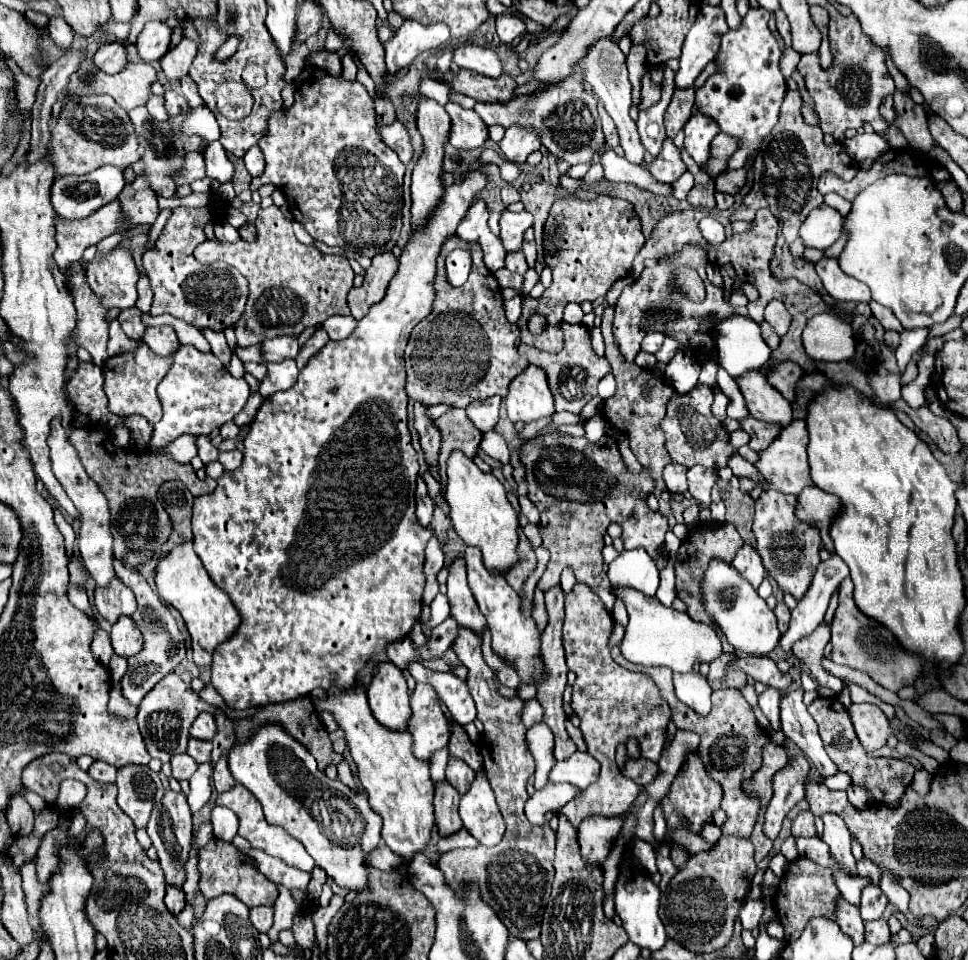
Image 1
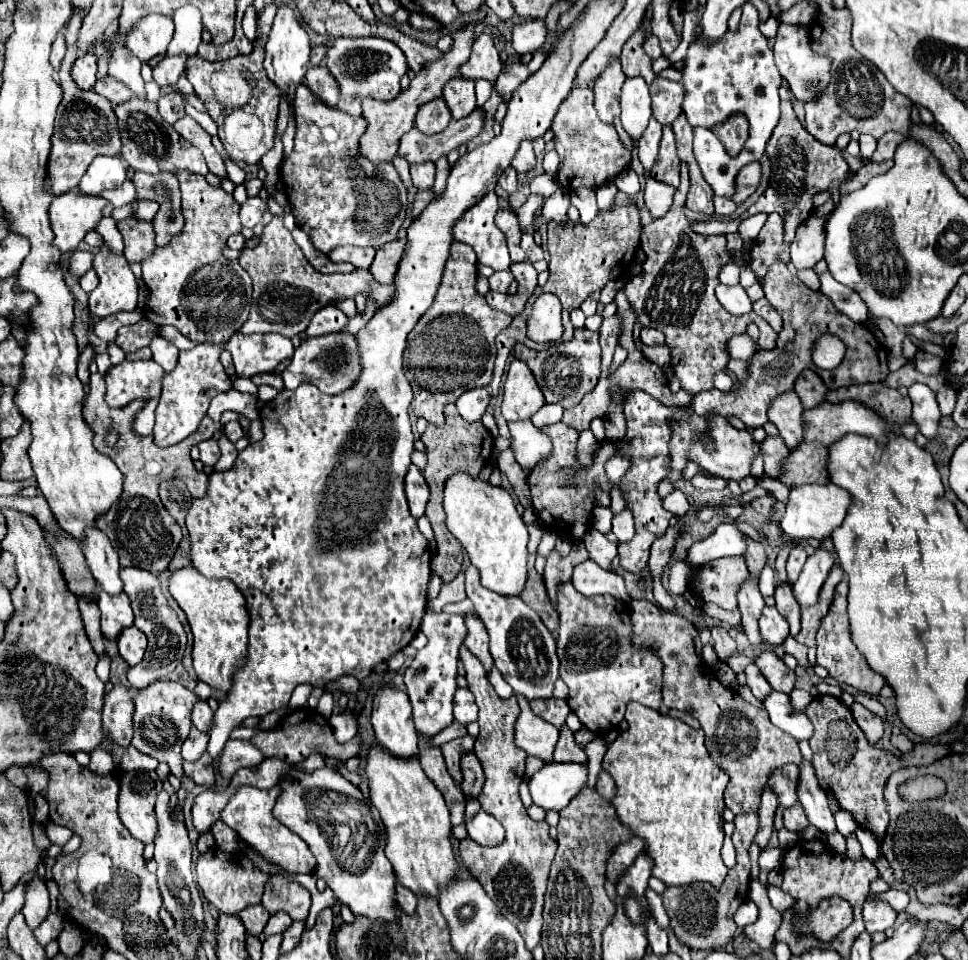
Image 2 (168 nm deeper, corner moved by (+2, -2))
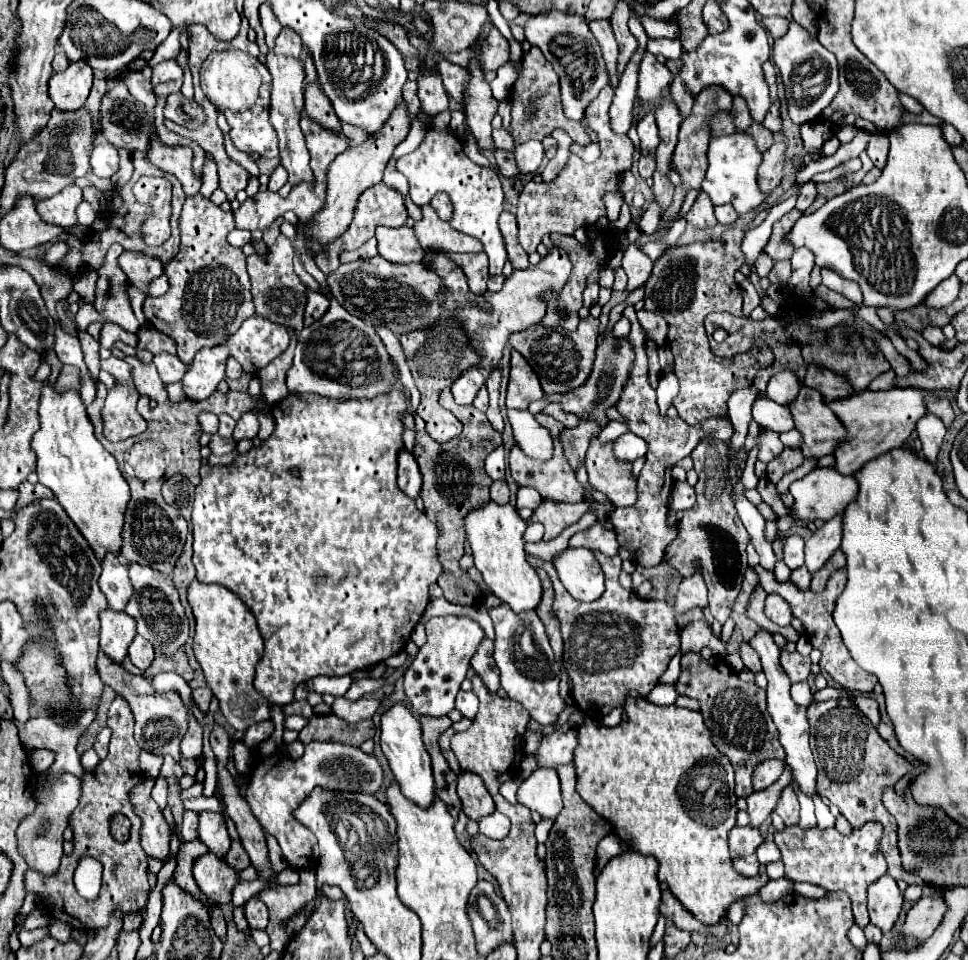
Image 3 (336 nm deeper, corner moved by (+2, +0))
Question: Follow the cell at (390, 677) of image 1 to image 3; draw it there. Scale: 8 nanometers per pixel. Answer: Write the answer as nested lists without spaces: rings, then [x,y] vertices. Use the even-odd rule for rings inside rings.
[[[394,704],[390,706],[382,718],[380,718],[380,744],[382,752],[390,762],[390,768],[404,792],[406,798],[414,800],[418,806],[430,806],[434,800],[434,778],[432,778],[432,768],[430,768],[430,756],[422,744],[422,732],[420,732],[420,722],[412,716],[410,708],[404,704]]]

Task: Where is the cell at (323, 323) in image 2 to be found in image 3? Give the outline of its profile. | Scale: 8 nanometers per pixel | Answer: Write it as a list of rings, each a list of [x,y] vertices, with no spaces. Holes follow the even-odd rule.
[[[308,290],[308,304],[306,304],[306,314],[304,314],[304,326],[310,326],[316,320],[320,320],[320,316],[324,316],[324,312],[328,312],[328,298]]]

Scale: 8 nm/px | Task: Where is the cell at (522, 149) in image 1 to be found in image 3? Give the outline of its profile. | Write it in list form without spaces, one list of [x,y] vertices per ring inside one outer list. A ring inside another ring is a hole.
[[[528,140],[524,144],[516,144],[514,148],[514,158],[520,174],[532,174],[538,170],[542,158],[544,158],[544,148],[540,140]]]

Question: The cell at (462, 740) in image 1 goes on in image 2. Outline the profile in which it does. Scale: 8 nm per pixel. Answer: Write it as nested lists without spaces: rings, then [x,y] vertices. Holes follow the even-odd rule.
[[[466,754],[462,758],[462,776],[464,780],[460,782],[460,790],[468,798],[478,798],[484,786],[484,772],[480,762],[476,762],[474,754]]]

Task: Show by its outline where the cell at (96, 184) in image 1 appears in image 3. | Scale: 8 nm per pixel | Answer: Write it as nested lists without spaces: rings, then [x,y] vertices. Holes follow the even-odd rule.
[[[98,142],[92,150],[92,174],[98,178],[112,178],[120,168],[118,150],[108,142]]]

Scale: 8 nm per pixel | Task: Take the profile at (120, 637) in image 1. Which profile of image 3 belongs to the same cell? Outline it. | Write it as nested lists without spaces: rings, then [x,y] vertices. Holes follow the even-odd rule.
[[[136,636],[132,640],[132,644],[128,646],[128,658],[132,660],[134,666],[138,666],[140,670],[148,668],[154,660],[154,650],[152,644],[148,644],[148,640],[144,640],[142,636]]]

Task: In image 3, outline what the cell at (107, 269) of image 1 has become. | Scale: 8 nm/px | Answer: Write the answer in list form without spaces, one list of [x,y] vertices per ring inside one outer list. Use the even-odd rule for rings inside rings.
[[[112,244],[104,256],[104,264],[96,270],[96,300],[94,308],[110,322],[122,326],[128,332],[138,332],[140,324],[132,312],[130,298],[126,294],[128,278],[118,266],[118,256],[124,252],[120,244]]]

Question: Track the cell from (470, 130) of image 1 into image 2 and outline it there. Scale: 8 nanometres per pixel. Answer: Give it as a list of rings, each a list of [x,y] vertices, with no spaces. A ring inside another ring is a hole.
[[[452,78],[444,86],[444,100],[452,112],[452,118],[460,120],[472,114],[476,106],[476,96],[474,96],[474,80],[466,78]]]

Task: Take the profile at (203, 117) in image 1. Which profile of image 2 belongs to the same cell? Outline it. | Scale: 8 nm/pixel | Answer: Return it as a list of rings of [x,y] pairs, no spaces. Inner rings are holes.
[[[223,158],[226,166],[227,174],[230,180],[235,185],[240,185],[245,182],[246,173],[230,158]]]

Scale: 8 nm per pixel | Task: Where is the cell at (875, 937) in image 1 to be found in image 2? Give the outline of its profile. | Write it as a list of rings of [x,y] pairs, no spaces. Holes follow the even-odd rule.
[[[870,894],[870,908],[864,908],[864,922],[866,922],[866,930],[872,934],[872,932],[886,932],[888,928],[894,926],[896,922],[896,910],[888,904],[888,902],[882,902],[882,900],[876,900],[872,898]]]

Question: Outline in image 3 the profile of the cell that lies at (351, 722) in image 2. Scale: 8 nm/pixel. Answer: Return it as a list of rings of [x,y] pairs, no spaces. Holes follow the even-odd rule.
[[[336,698],[332,704],[332,710],[336,716],[340,716],[340,720],[348,722],[348,724],[356,724],[360,720],[370,718],[376,708],[380,706],[380,702],[376,700],[346,700],[346,698]]]

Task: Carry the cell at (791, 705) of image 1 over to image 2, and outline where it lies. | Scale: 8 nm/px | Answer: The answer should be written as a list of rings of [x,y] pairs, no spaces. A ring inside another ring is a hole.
[[[772,690],[764,700],[764,708],[770,714],[770,720],[790,736],[794,736],[798,742],[812,738],[812,722],[808,722],[808,716],[804,712],[798,712],[792,708],[788,694],[780,694]]]

